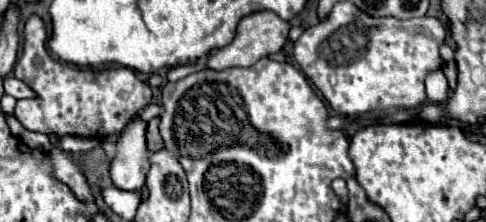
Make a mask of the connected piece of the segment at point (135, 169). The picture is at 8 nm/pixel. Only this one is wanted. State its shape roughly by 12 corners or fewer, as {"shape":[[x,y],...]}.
{"shape":[[131,118],[117,138],[111,180],[141,190],[149,172],[147,122]]}

